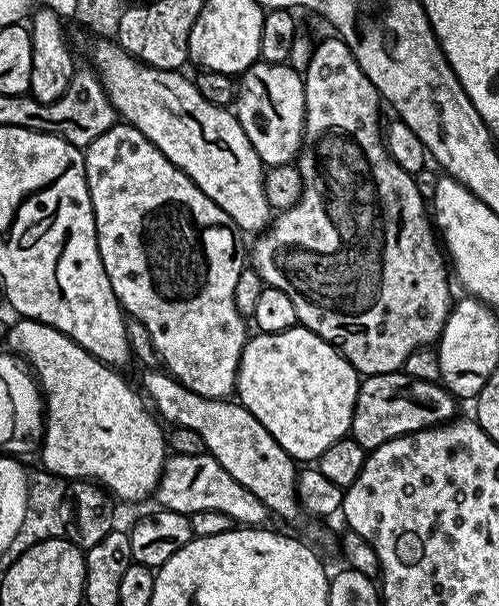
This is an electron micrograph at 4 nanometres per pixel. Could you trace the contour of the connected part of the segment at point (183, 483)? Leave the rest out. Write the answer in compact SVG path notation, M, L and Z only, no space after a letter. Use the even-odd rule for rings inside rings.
M172 453L166 459L163 471L160 474L159 483L157 483L153 493L154 500L164 510L181 512L185 515L205 512L206 510L216 510L225 512L225 516L231 518L232 523L238 524L243 528L259 528L264 525L263 522L269 518L269 511L245 484L237 484L225 468L209 453L201 455L181 455Z

